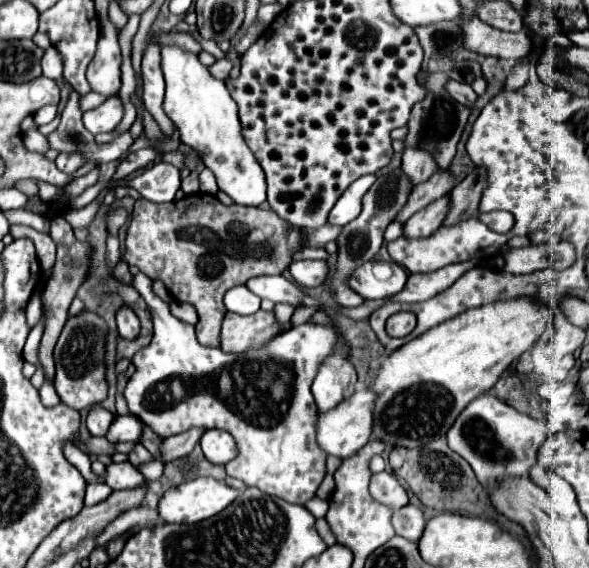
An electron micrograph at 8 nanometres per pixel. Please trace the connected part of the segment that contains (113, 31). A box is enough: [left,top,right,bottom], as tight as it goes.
[87,21,121,97]

